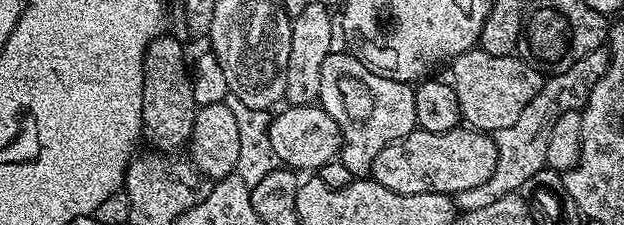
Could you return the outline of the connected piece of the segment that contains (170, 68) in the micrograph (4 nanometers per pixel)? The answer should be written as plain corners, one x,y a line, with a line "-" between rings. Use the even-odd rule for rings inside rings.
159,35
151,41
142,63
142,131
144,141
154,148
151,150
174,155
189,142
199,106
194,104
186,53
176,38
166,36

